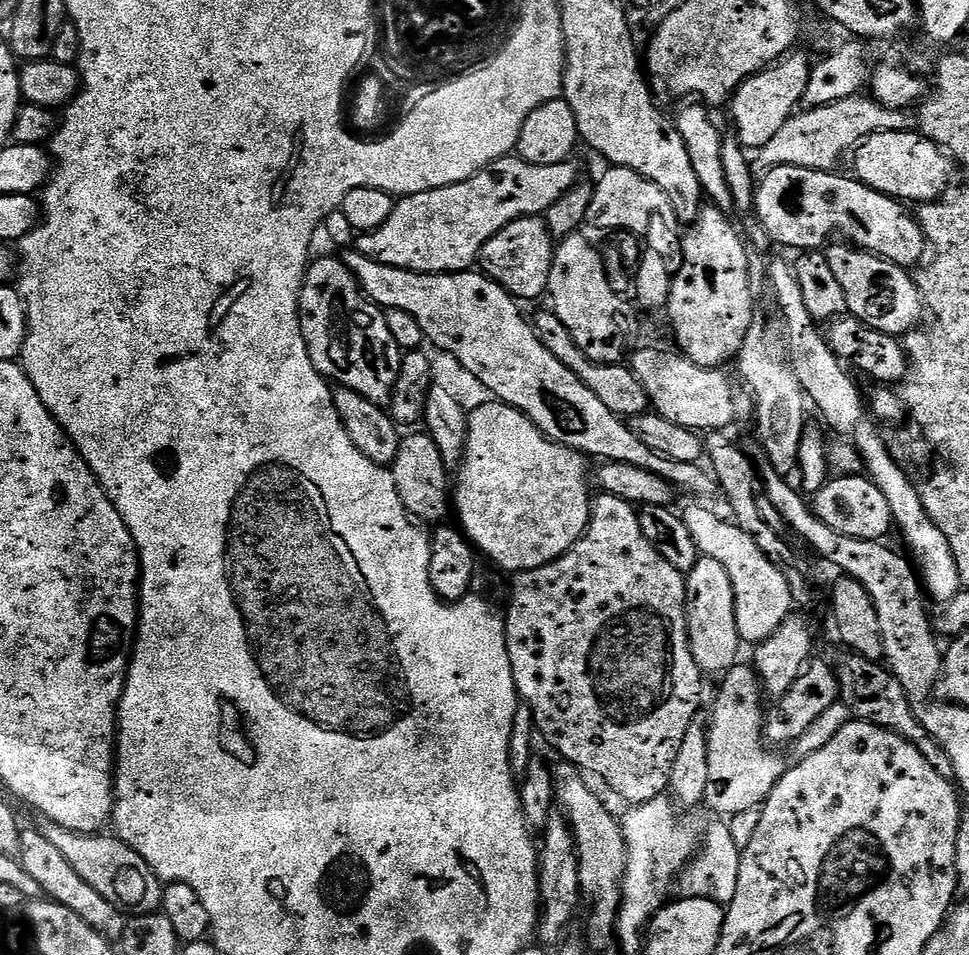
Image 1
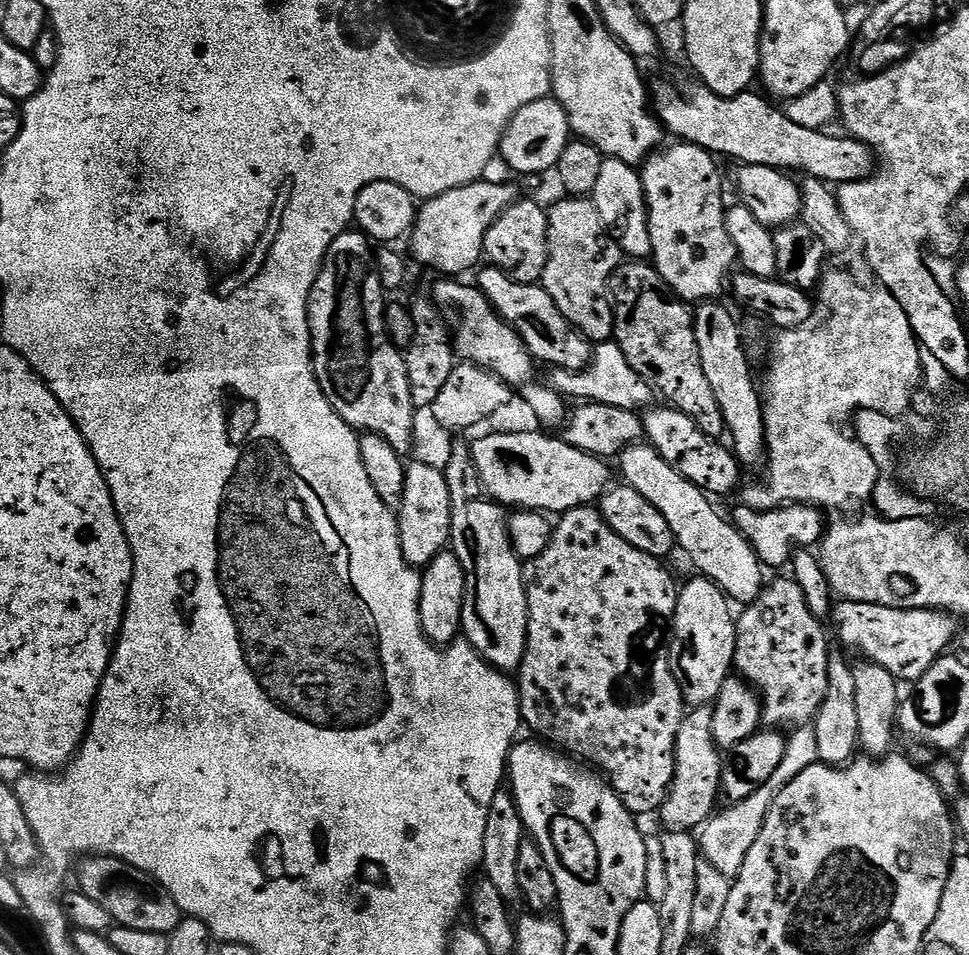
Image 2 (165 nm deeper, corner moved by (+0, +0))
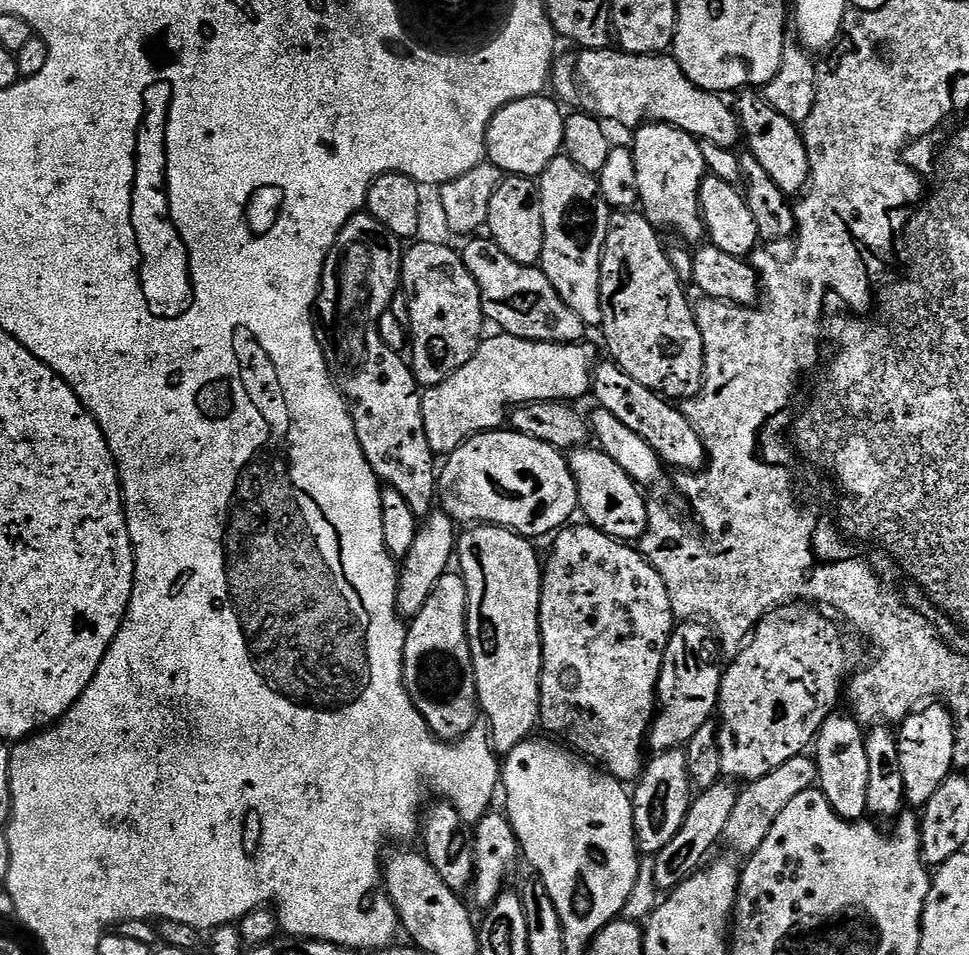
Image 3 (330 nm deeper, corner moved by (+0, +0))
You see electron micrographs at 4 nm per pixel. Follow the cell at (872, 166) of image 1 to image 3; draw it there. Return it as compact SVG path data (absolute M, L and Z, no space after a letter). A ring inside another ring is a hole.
M612 46L577 53L576 57L561 55L552 65L550 88L561 101L580 100L583 111L604 122L613 120L629 130L655 122L674 126L719 148L735 149L736 143L741 143L740 117L720 101L723 99L717 93L695 85L672 54L635 56Z

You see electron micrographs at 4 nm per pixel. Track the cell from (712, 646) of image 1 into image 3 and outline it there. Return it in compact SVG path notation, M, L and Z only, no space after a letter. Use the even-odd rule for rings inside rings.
M684 622L673 631L672 637L668 639L660 671L660 681L656 687L658 711L652 721L647 738L647 743L653 753L659 754L668 752L672 748L684 748L690 742L690 738L694 738L695 732L713 719L720 702L720 678L722 675L720 656L722 657L722 648L718 643L718 637L707 623Z

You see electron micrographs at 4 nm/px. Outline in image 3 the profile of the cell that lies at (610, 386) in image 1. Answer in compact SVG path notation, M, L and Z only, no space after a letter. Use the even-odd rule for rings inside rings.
M476 238L468 240L470 241L469 244L462 248L462 255L466 270L470 270L474 282L478 282L485 321L492 323L493 320L500 327L497 329L501 333L527 340L537 340L538 342L578 344L585 339L586 326L582 322L582 318L578 318L578 314L574 314L574 310L570 310L570 306L566 306L566 302L562 302L558 290L554 290L550 278L546 278L546 274L540 267L531 264L519 264L514 262L514 258L506 258L506 254L502 254L500 247L490 238L474 239Z

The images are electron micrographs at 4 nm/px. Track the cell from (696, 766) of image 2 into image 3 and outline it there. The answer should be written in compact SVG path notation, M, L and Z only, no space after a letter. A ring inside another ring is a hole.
M672 748L668 752L653 755L647 761L635 788L631 797L636 846L641 853L655 854L670 846L674 834L682 830L682 822L686 822L688 807L694 799L694 785L688 779L687 751L684 748Z

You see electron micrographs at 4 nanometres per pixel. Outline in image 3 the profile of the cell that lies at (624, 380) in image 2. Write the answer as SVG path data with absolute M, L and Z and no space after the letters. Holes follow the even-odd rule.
M507 334L489 335L481 340L474 358L466 362L446 382L438 382L438 386L423 389L420 405L422 406L422 422L426 426L426 442L430 442L430 450L437 457L447 457L458 446L462 446L470 437L479 432L494 432L500 424L509 419L510 410L522 404L559 400L576 402L576 399L589 395L593 385L593 373L599 356L597 348L590 340L578 344L555 344L554 342L538 342Z

